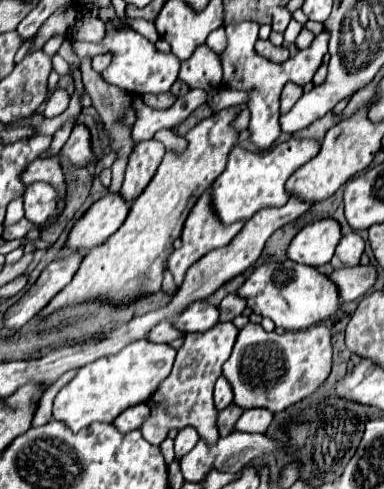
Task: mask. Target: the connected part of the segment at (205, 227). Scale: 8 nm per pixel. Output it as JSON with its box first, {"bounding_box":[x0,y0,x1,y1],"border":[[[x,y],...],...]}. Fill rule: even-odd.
{"bounding_box":[168,190,244,286],"border":[[[206,190],[206,192],[198,198],[196,206],[190,210],[190,214],[188,214],[188,218],[186,218],[186,222],[184,222],[182,236],[180,236],[180,238],[182,238],[182,246],[180,246],[178,250],[174,250],[172,256],[168,258],[168,268],[170,268],[170,272],[174,274],[176,286],[182,284],[186,270],[188,270],[196,260],[200,260],[200,258],[202,258],[204,254],[208,254],[210,250],[216,250],[216,248],[222,248],[222,246],[230,244],[230,240],[240,232],[242,226],[244,226],[242,220],[238,220],[236,224],[230,224],[230,226],[220,224],[220,220],[216,220],[216,212],[212,212],[212,192]]]}

